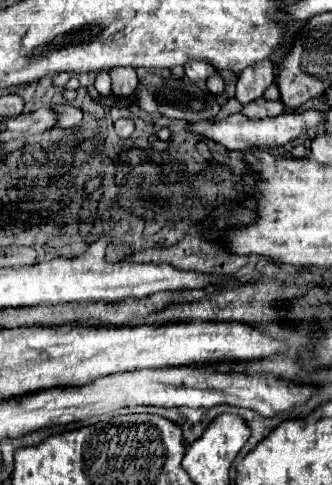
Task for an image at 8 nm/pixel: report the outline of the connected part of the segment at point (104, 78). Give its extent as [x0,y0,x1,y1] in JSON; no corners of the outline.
[94,71,111,94]

